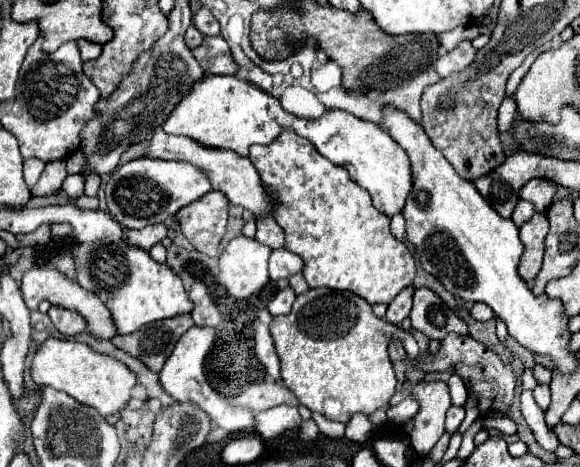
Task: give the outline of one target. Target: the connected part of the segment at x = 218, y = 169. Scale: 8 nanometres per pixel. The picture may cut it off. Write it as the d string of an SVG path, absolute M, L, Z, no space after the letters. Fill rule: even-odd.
M155 128L145 156L169 160L169 162L189 162L189 164L199 166L201 170L205 170L205 176L207 176L207 180L211 180L211 186L215 190L223 192L231 204L243 206L245 210L249 210L255 220L261 220L263 216L275 218L275 212L279 210L277 196L267 186L263 186L263 182L261 182L255 166L251 164L251 160L241 158L235 152L229 152L229 150L223 150L223 148L203 146L203 144L199 144L199 142L187 138L187 136L171 136L171 134L165 134L163 128Z

